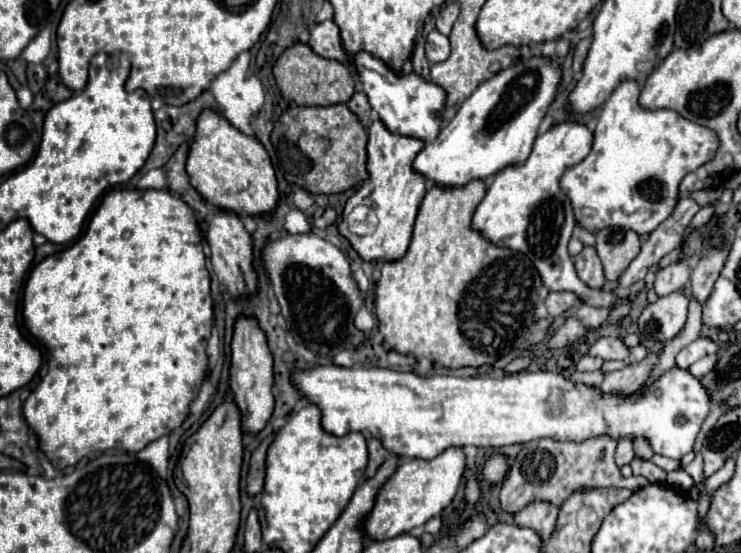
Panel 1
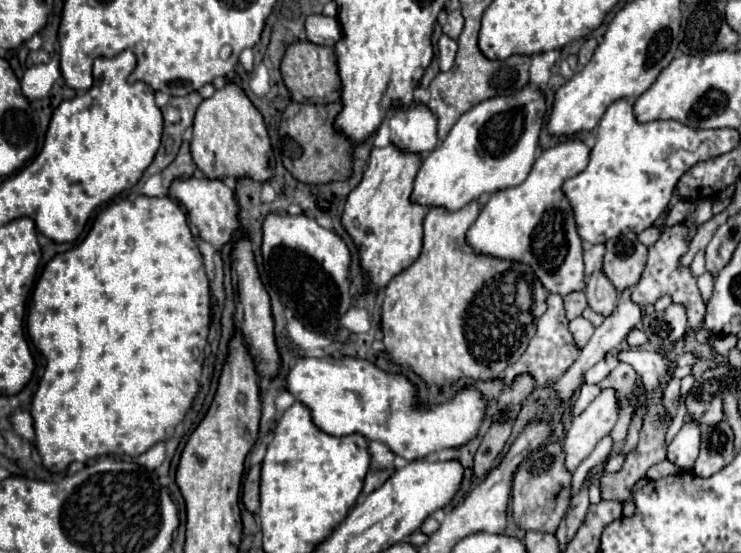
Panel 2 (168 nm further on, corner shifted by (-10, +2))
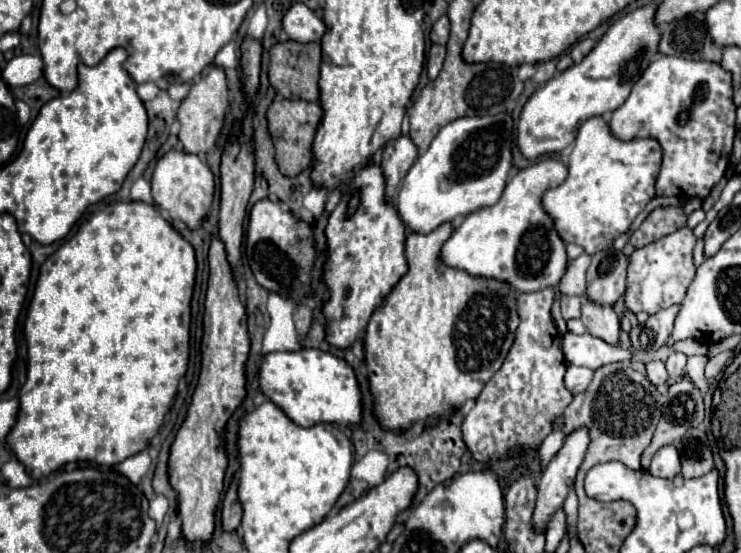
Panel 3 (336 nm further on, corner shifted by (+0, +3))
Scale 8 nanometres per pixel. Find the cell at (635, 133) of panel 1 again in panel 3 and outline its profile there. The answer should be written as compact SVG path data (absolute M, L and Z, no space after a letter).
M593 117L585 121L577 133L575 147L569 155L567 163L567 179L557 187L545 191L541 205L545 207L545 213L553 219L553 225L557 227L557 233L565 243L575 243L585 249L585 253L595 255L597 251L603 251L605 247L611 247L611 243L623 235L633 219L645 209L645 205L655 197L655 179L661 165L661 147L653 139L633 139L633 141L619 141L611 135L609 125L603 117Z

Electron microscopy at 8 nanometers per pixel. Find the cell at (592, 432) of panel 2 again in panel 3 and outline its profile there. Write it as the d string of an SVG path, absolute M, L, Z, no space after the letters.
M587 429L573 431L565 441L557 457L549 463L547 471L537 483L537 511L533 511L533 523L547 531L551 515L563 507L563 501L573 485L575 473L585 457L589 445Z

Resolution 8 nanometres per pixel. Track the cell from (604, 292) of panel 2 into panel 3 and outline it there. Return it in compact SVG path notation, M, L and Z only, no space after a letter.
M585 299L581 313L583 313L581 321L585 323L587 331L593 337L599 337L611 345L619 343L621 327L619 327L619 319L617 319L613 307L599 307L599 305L591 303L589 299Z

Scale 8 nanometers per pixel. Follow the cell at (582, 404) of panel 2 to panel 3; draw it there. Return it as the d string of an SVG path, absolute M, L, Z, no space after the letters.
M559 419L559 423L553 427L553 433L543 441L541 449L539 449L539 461L541 461L541 473L545 471L545 467L549 465L549 461L557 455L557 451L561 449L563 445L563 419Z

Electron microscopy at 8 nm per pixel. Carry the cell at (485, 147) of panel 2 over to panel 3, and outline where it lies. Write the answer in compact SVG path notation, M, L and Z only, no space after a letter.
M507 113L461 117L445 125L403 179L397 213L405 227L413 233L431 233L441 223L497 203L511 171L511 135L513 119Z

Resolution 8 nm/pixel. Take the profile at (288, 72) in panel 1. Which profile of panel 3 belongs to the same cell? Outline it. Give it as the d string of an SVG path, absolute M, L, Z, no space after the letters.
M285 41L277 43L271 49L269 61L269 83L275 91L285 99L305 99L305 101L319 101L319 67L321 67L321 43L297 43Z

